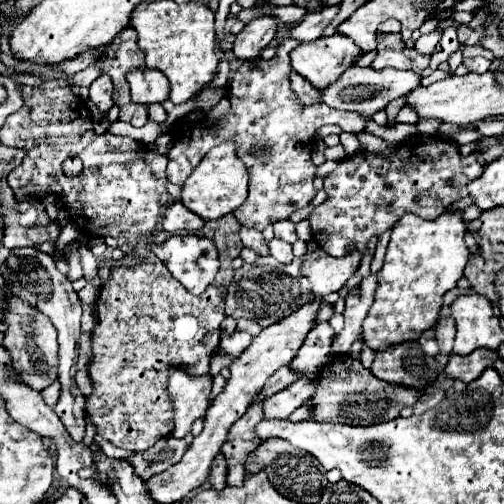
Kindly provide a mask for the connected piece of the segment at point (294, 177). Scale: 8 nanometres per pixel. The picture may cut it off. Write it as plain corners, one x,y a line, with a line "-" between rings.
296,39
282,41
276,49
276,57
270,61
260,61
254,71
252,65
238,67
228,87
228,99
232,101
230,113
222,117
209,115
208,112
225,96
226,91
223,87
207,88
198,97
194,109
180,117
172,129
174,145
168,151
166,173
168,181
174,185
184,185
188,171
194,171
212,147
222,141
234,141
238,157
250,171
248,199
234,211
234,215
240,217
244,227
256,227
258,231
270,223
290,217
296,209
306,207
314,199
316,189
312,179
316,175
316,165
312,163
312,149
316,143
316,131
322,125
336,123
342,129
362,133
366,123
372,119
356,111
338,111
324,103
302,105
288,87
288,73
292,71
290,51
296,45
300,45

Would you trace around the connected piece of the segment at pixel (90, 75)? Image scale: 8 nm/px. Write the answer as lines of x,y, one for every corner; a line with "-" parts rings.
92,65
92,67
86,67
84,71
76,73
74,79
72,79
72,85
78,85
78,87
90,87
94,79
98,79
102,75
102,69

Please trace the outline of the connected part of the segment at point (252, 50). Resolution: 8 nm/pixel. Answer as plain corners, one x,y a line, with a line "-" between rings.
258,17
250,21
234,41
234,57
240,61
260,61
262,49
270,45
276,35
276,17

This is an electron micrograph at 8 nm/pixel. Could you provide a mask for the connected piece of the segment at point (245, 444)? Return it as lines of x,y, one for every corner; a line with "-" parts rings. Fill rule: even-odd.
252,403
250,409
246,411
246,415
240,417
236,421
236,425
232,425
232,429
228,433
228,441
222,445
222,453
228,461
226,485
230,485
230,487
242,487
242,483
244,483
246,457
261,442
261,439
256,437
256,433
254,433
254,427
260,419
262,419
260,417
260,403

